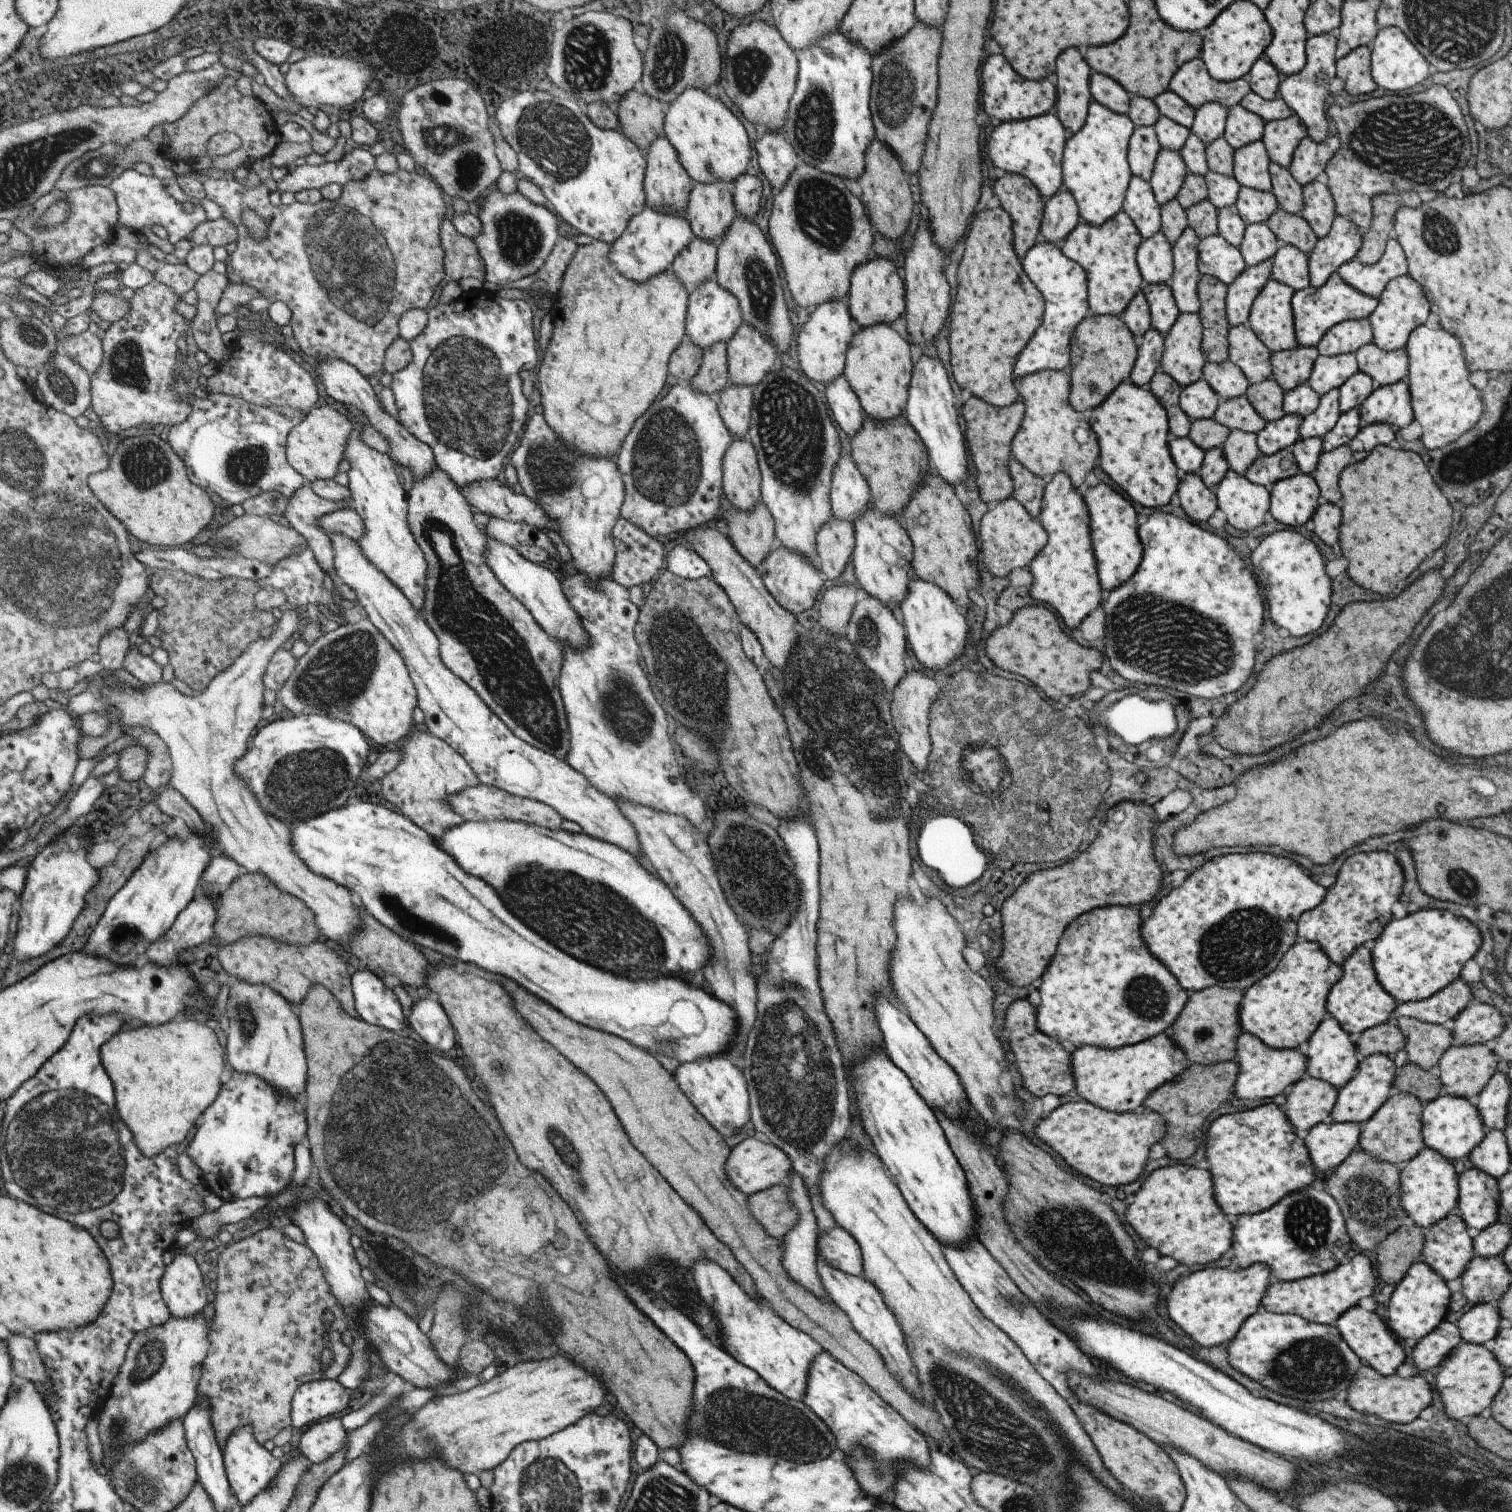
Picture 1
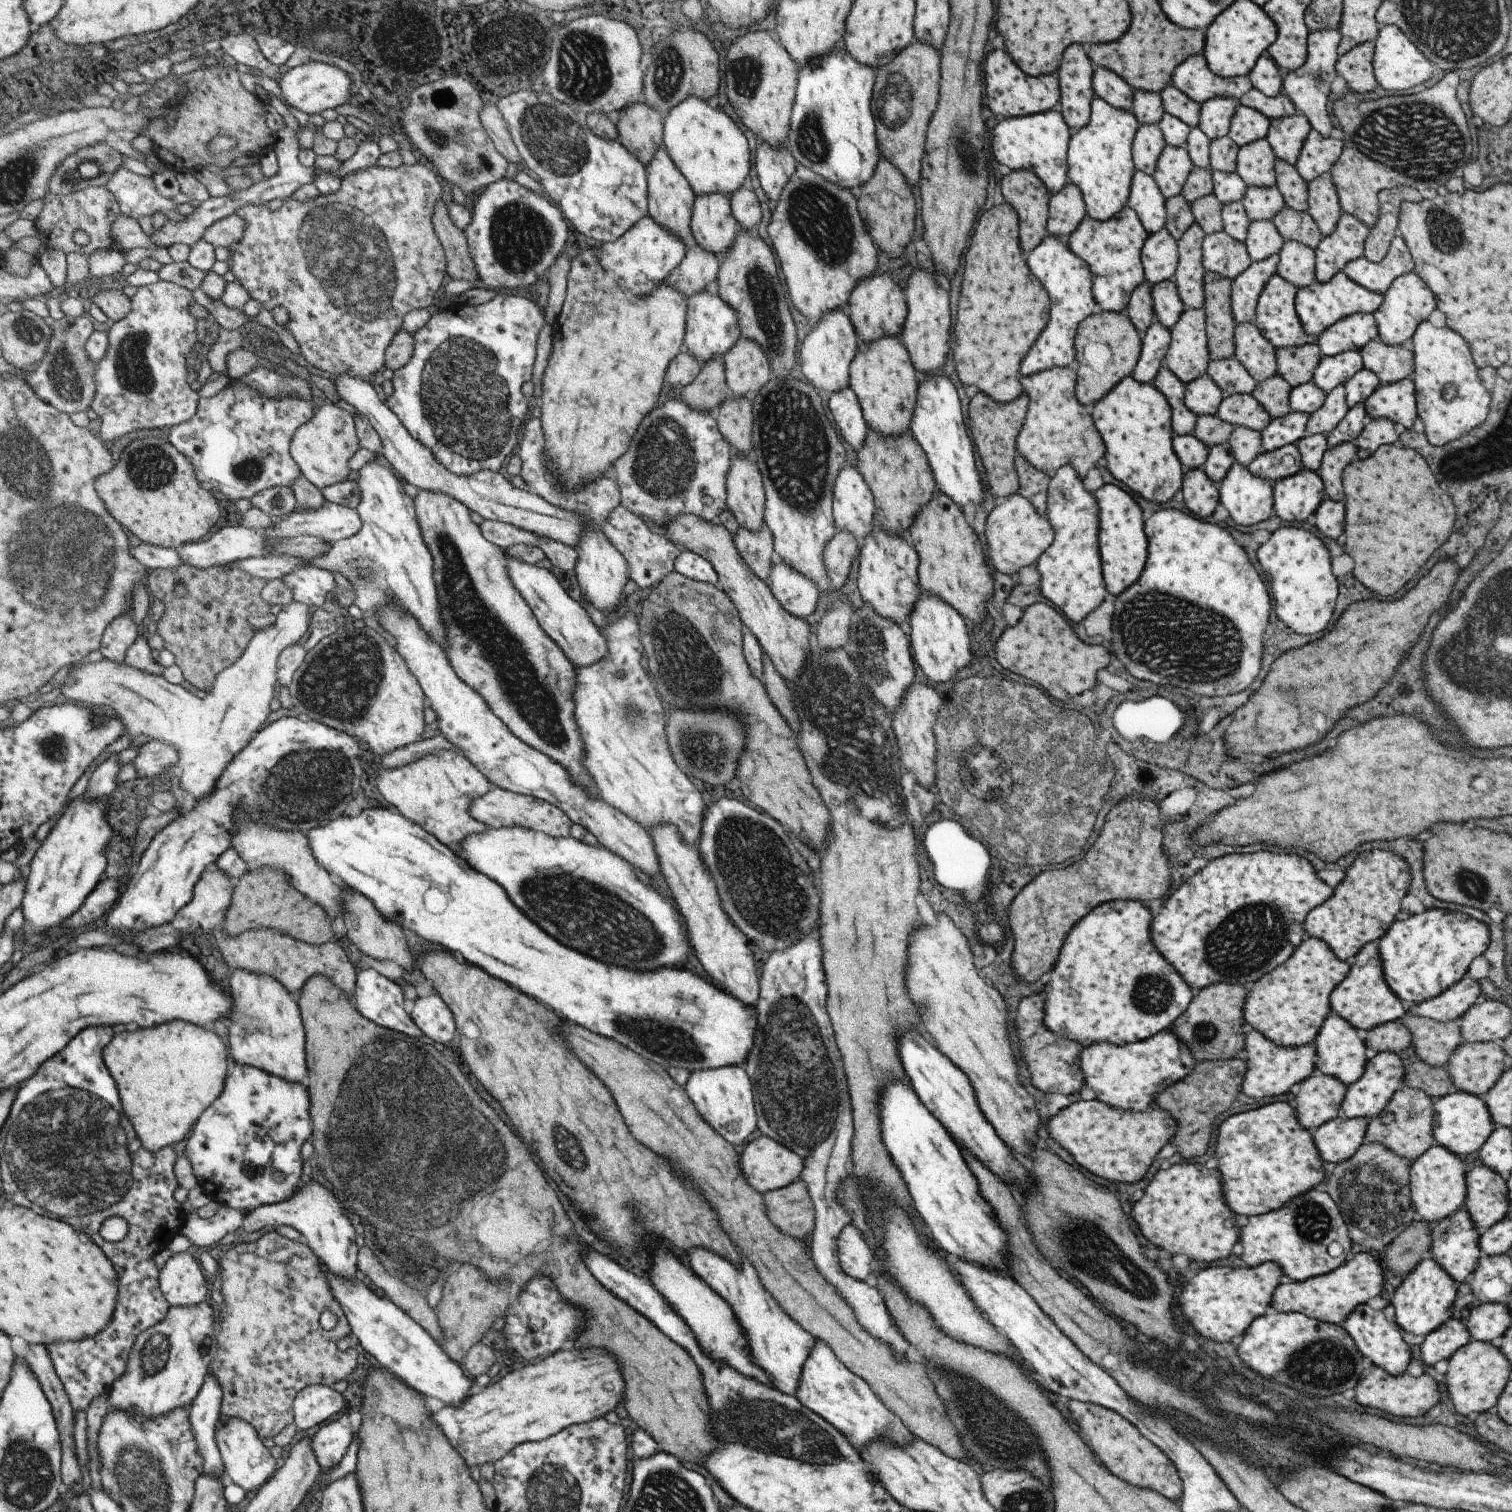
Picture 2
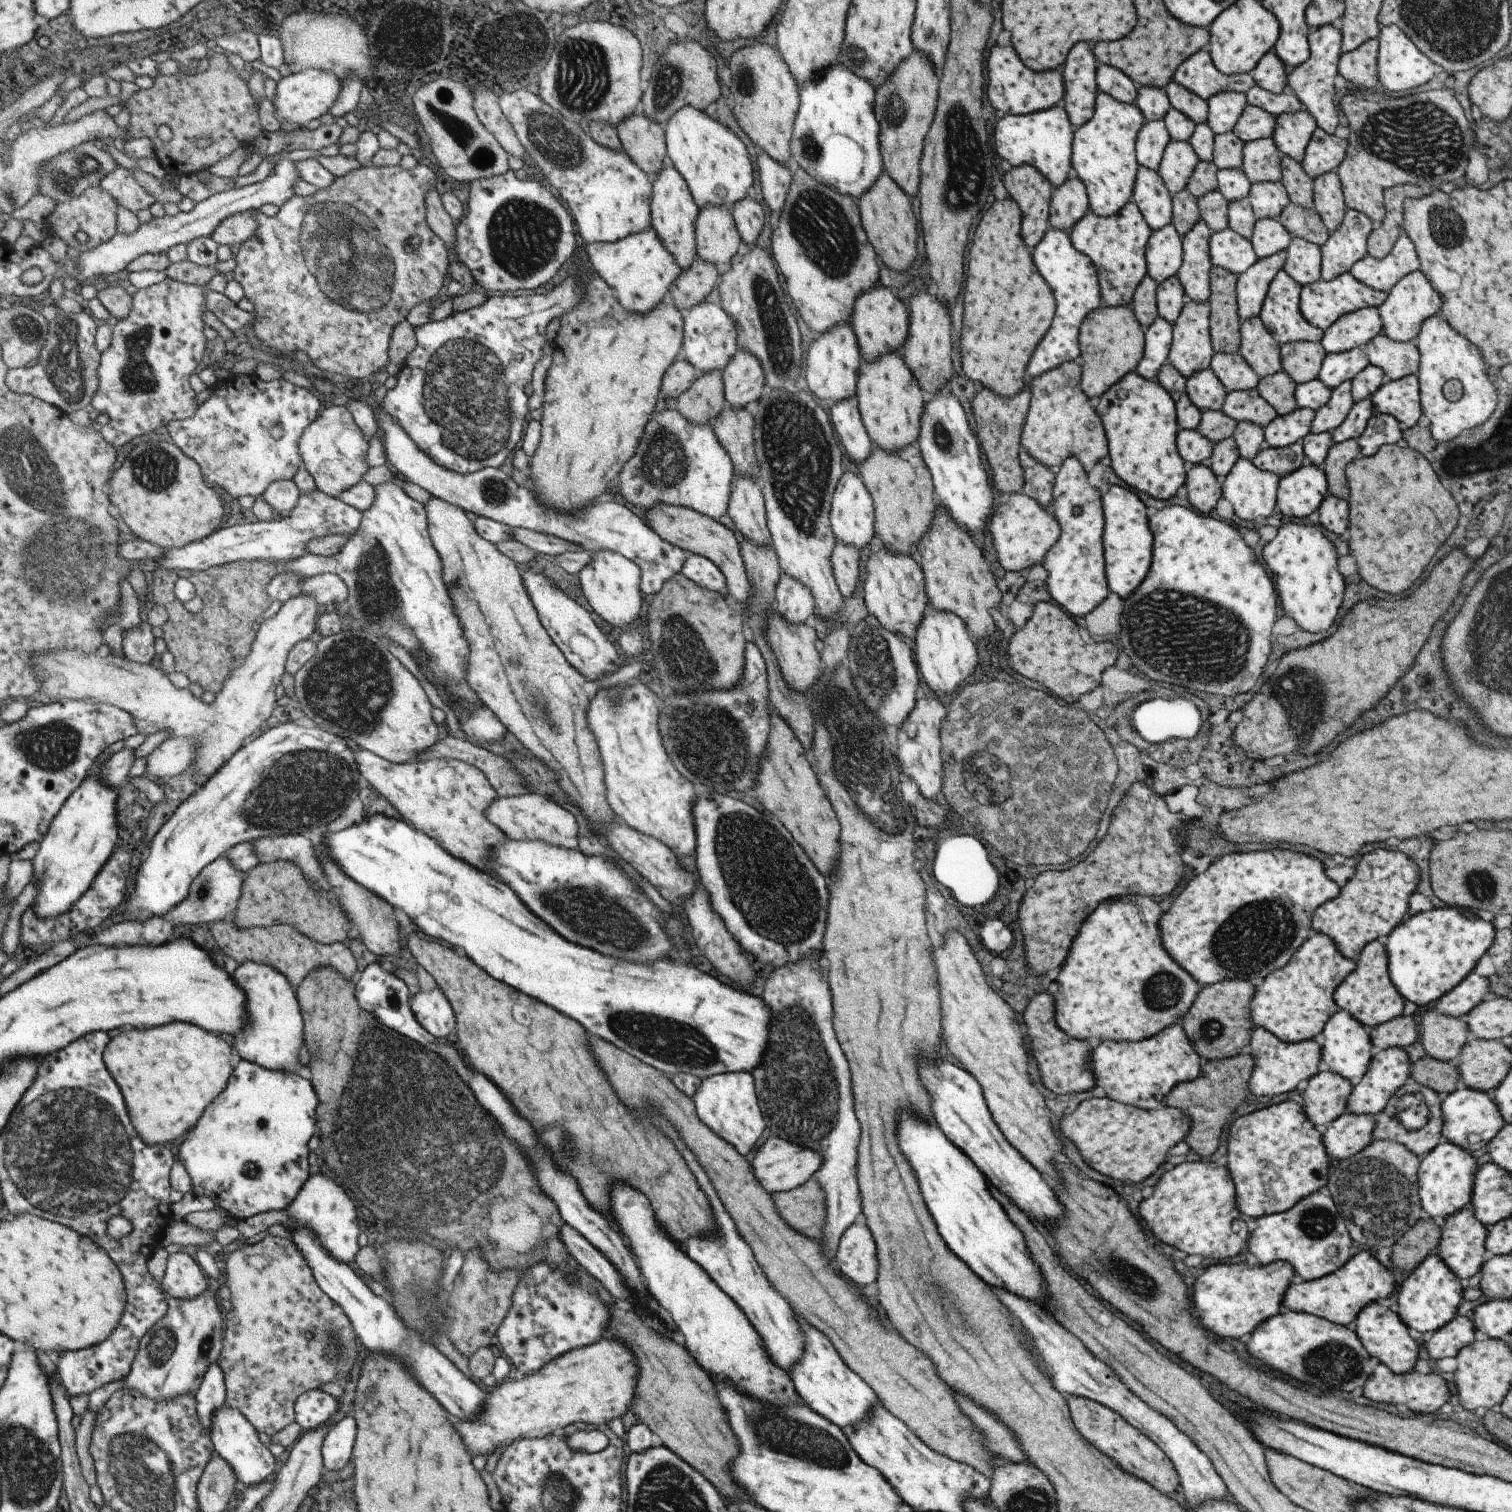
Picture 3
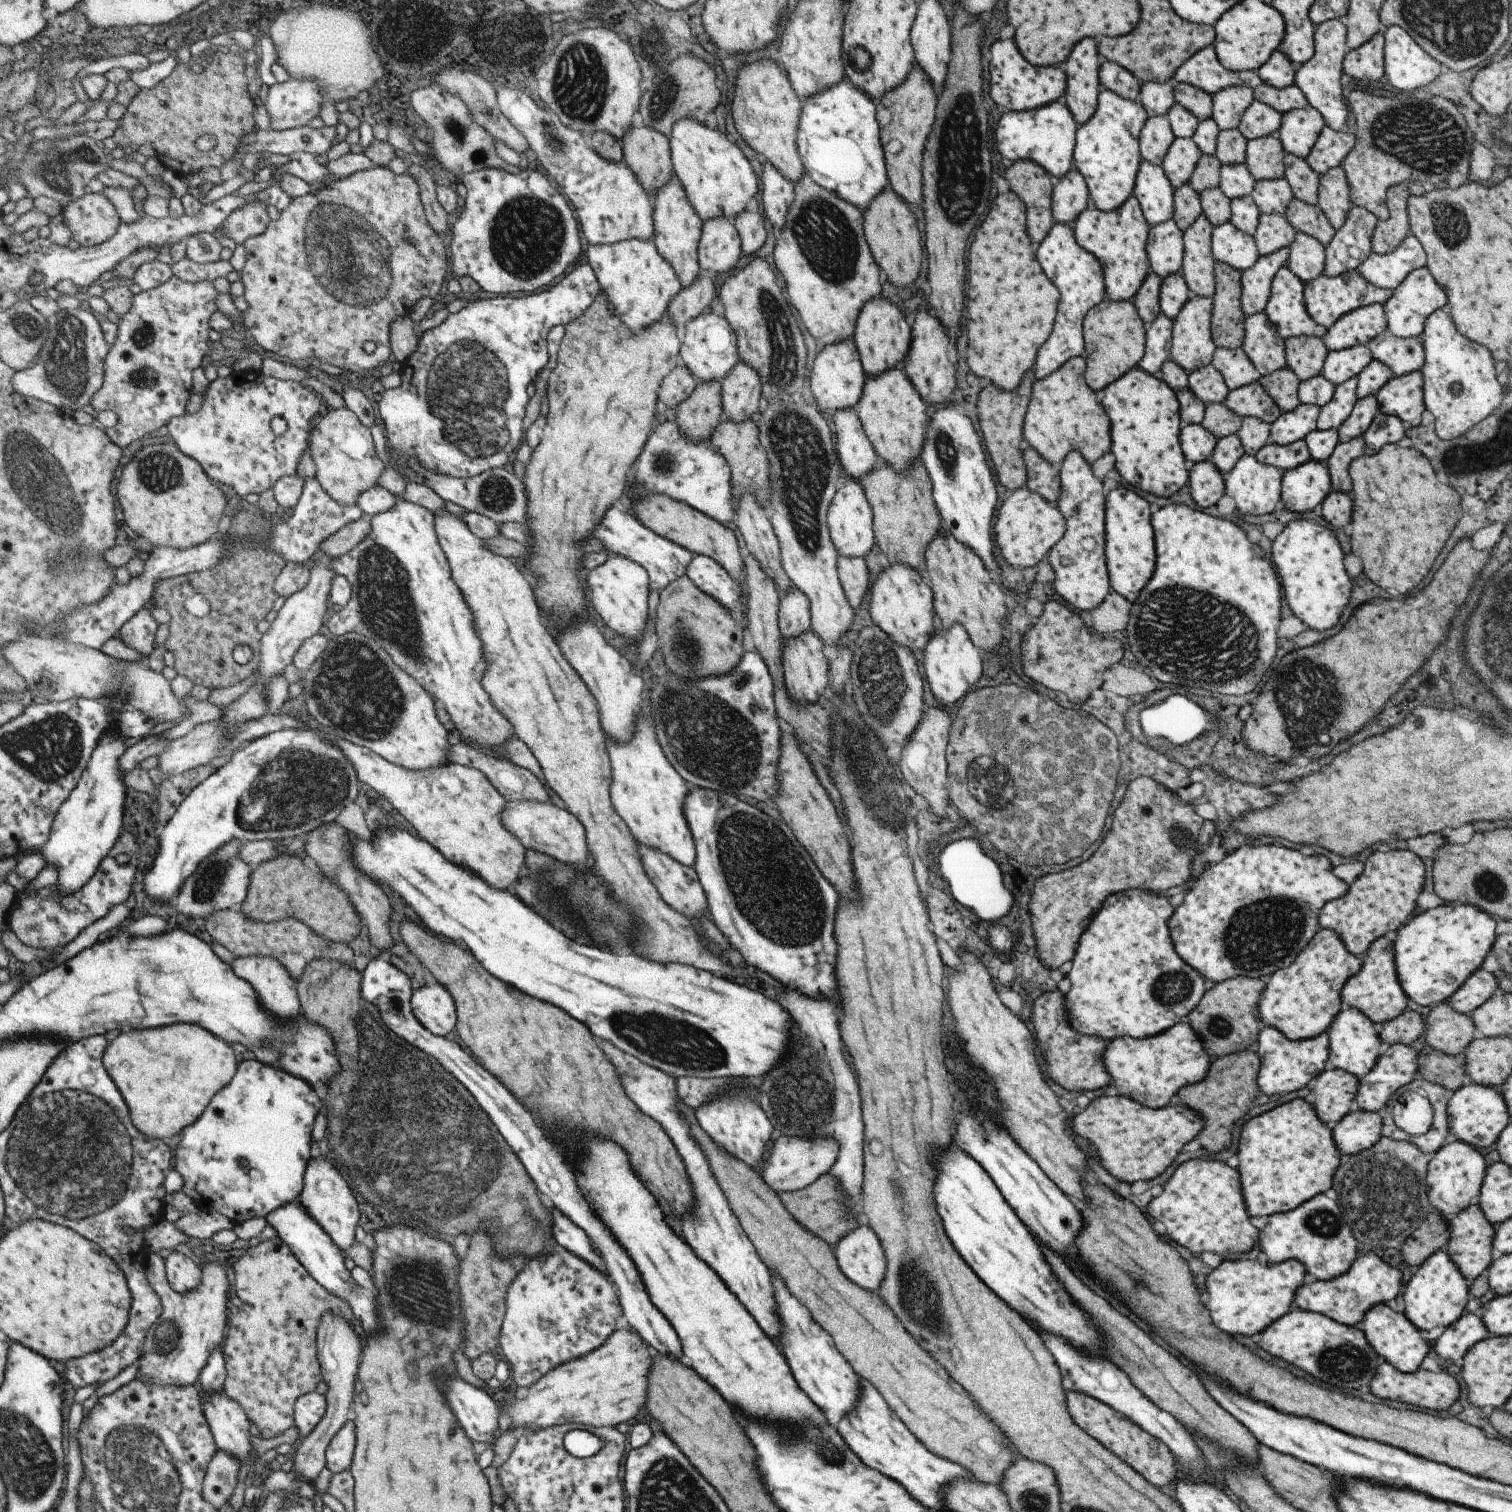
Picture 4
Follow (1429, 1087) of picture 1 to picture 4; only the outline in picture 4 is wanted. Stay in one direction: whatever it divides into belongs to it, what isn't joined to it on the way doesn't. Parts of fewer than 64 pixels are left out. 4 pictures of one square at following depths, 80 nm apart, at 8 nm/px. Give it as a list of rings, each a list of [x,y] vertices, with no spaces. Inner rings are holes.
[[[1430,1051],[1419,1059],[1417,1077],[1437,1083],[1448,1091],[1456,1091],[1467,1081],[1464,1071],[1464,1053],[1446,1055],[1441,1051]]]

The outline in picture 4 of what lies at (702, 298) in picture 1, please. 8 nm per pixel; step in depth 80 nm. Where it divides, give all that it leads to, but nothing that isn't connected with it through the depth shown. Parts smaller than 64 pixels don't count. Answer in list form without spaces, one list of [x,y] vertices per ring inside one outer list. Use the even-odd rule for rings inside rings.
[[[707,311],[683,325],[683,330],[683,344],[679,351],[681,364],[686,365],[692,376],[701,383],[717,381],[721,384],[739,360],[736,336],[729,323]]]

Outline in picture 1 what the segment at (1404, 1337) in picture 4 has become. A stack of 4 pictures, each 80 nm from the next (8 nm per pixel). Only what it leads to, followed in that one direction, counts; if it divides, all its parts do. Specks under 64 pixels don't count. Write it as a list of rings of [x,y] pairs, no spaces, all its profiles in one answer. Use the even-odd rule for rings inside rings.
[[[1355,1305],[1336,1319],[1335,1326],[1347,1346],[1364,1364],[1369,1365],[1381,1376],[1393,1375],[1396,1368],[1403,1364],[1405,1354],[1399,1343],[1397,1343],[1395,1334],[1392,1334],[1387,1324],[1381,1321],[1374,1311],[1367,1311]]]

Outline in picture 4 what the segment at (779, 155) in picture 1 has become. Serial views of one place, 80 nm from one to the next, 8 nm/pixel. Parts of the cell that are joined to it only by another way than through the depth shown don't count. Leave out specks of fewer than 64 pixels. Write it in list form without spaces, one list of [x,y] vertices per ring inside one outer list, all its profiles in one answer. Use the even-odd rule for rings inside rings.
[[[769,161],[762,166],[761,184],[763,218],[767,218],[773,230],[778,233],[784,225],[787,209],[793,200],[794,186]]]

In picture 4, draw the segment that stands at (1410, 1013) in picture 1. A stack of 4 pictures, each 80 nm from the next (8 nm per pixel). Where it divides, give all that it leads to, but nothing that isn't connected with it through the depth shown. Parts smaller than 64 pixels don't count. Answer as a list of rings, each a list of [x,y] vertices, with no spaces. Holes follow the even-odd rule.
[[[1484,969],[1469,975],[1463,984],[1450,996],[1447,1002],[1463,1014],[1474,1011],[1498,990],[1497,979],[1493,973]]]

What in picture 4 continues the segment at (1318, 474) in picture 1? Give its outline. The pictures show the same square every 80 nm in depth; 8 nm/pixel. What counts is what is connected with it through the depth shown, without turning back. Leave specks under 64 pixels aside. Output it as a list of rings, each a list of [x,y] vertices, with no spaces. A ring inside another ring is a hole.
[[[1362,436],[1352,438],[1344,443],[1337,443],[1329,458],[1324,462],[1330,476],[1331,490],[1349,492],[1351,480],[1349,480],[1349,463],[1358,456],[1364,454],[1364,440]]]

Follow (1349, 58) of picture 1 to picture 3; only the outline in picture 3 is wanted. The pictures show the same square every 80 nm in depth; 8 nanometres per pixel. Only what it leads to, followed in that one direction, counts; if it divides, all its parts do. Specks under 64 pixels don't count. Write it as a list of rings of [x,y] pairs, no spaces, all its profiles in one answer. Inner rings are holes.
[[[1377,38],[1367,40],[1351,52],[1341,53],[1338,60],[1338,73],[1357,88],[1371,88],[1378,82],[1376,56]]]

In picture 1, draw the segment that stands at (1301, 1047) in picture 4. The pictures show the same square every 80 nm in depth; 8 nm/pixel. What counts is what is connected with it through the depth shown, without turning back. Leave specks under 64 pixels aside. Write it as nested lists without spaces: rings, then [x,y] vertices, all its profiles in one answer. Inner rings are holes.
[[[1241,1032],[1236,1040],[1236,1056],[1234,1058],[1238,1064],[1238,1073],[1232,1088],[1233,1096],[1236,1096],[1238,1103],[1242,1100],[1263,1100],[1263,1098],[1273,1098],[1277,1094],[1282,1094],[1283,1088],[1289,1084],[1296,1083],[1301,1077],[1306,1076],[1306,1058],[1299,1049],[1274,1049],[1264,1045],[1261,1040],[1252,1034]]]

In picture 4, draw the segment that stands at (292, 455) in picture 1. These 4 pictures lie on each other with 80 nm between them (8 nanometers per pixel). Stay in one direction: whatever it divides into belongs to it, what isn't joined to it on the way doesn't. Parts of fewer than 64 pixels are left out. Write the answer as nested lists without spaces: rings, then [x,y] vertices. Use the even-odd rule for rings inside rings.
[[[349,407],[332,409],[321,418],[311,432],[309,444],[318,466],[316,477],[339,504],[355,506],[364,493],[380,487],[379,480],[389,465],[377,456],[369,427]]]

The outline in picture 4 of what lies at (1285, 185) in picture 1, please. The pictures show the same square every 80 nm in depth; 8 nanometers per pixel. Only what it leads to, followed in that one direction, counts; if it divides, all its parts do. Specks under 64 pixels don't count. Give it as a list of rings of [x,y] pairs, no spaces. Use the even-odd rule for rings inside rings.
[[[1291,153],[1284,154],[1283,164],[1283,177],[1289,183],[1293,198],[1315,205],[1319,175],[1311,170],[1304,158]]]

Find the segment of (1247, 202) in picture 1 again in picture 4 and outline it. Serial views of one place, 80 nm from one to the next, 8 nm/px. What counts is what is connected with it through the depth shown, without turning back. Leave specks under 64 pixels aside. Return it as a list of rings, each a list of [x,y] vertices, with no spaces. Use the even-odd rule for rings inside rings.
[[[1284,177],[1256,181],[1250,195],[1259,214],[1283,215],[1288,202],[1293,198],[1289,183]]]

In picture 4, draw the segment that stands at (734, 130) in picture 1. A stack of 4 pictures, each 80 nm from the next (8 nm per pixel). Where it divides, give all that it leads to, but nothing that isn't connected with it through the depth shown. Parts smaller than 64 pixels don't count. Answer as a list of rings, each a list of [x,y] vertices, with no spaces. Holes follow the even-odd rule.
[[[681,119],[674,124],[668,139],[670,140],[675,177],[682,185],[687,202],[698,213],[698,217],[702,221],[723,218],[731,222],[736,214],[747,208],[747,202],[757,192],[757,180],[743,152],[733,142],[729,142],[723,132],[710,130],[705,125],[691,119]]]

